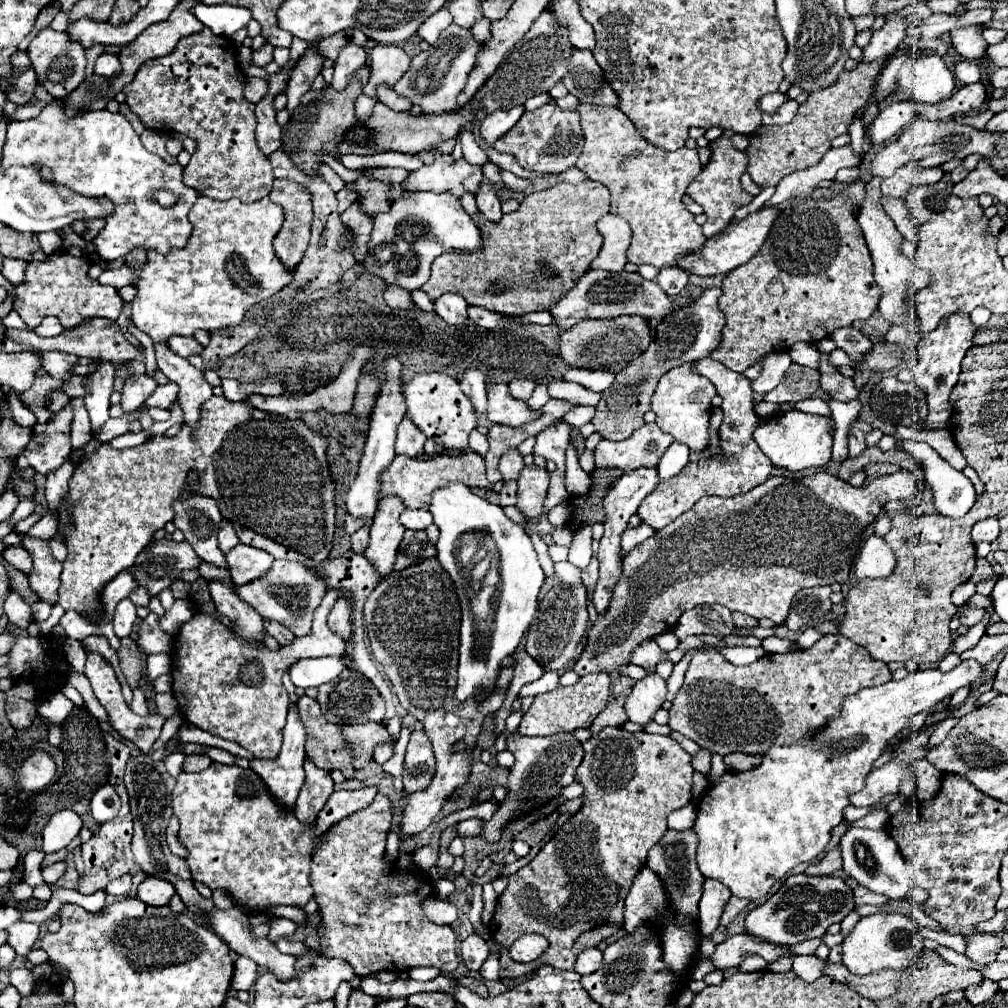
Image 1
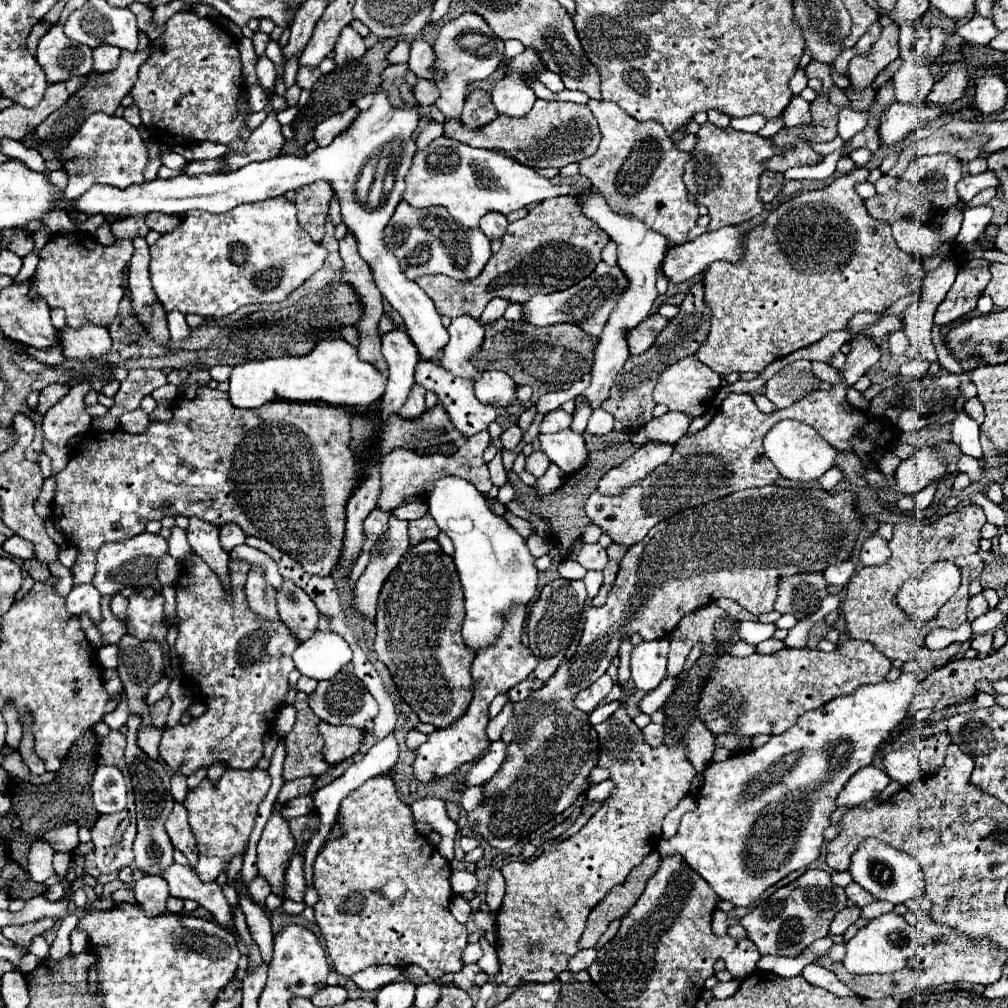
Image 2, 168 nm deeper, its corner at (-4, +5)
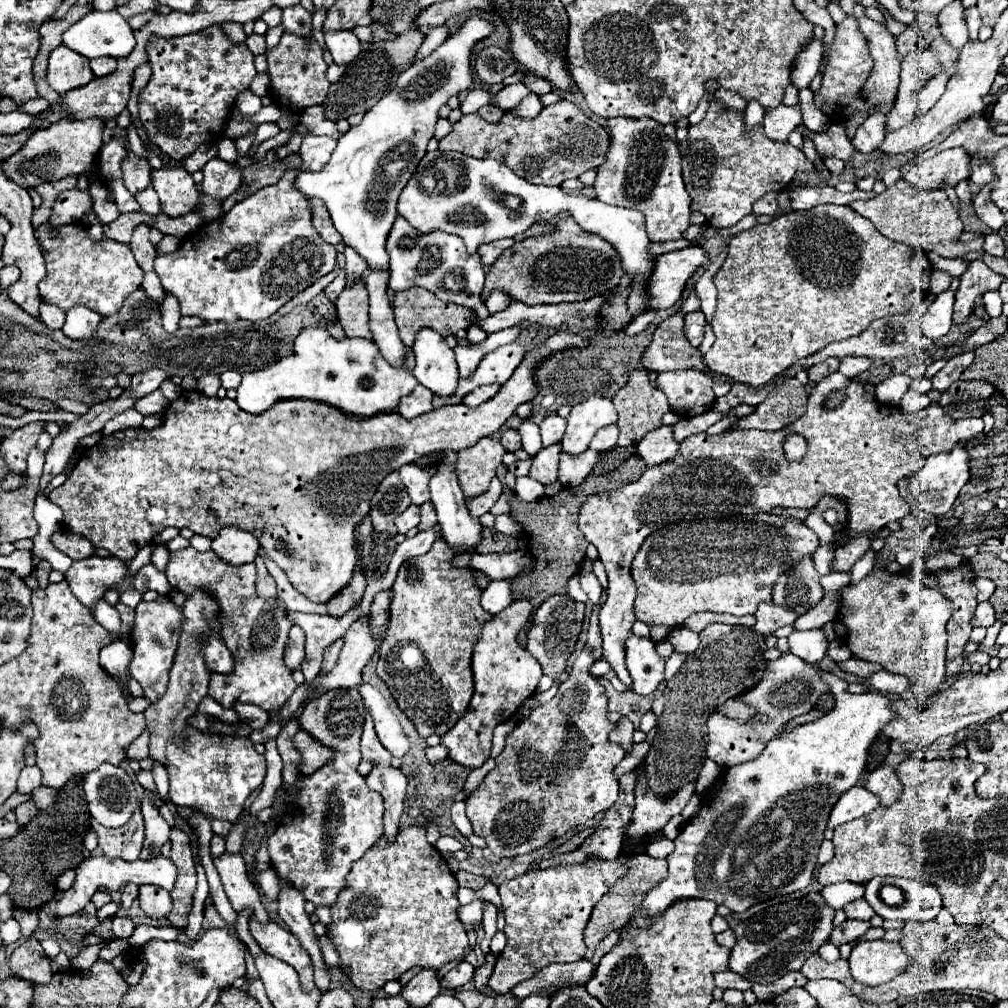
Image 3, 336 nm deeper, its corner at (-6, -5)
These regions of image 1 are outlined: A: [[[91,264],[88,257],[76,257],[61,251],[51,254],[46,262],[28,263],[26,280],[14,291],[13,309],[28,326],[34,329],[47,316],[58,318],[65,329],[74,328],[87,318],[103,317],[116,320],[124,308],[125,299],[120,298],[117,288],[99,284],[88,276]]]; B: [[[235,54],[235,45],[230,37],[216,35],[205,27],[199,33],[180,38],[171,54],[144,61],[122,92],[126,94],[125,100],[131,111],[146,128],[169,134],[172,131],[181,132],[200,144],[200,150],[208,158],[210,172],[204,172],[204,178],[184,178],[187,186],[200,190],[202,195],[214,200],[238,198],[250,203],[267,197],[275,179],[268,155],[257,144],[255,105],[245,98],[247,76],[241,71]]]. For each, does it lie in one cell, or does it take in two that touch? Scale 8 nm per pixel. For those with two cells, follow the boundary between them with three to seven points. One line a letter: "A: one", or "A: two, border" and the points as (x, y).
A: one
B: one

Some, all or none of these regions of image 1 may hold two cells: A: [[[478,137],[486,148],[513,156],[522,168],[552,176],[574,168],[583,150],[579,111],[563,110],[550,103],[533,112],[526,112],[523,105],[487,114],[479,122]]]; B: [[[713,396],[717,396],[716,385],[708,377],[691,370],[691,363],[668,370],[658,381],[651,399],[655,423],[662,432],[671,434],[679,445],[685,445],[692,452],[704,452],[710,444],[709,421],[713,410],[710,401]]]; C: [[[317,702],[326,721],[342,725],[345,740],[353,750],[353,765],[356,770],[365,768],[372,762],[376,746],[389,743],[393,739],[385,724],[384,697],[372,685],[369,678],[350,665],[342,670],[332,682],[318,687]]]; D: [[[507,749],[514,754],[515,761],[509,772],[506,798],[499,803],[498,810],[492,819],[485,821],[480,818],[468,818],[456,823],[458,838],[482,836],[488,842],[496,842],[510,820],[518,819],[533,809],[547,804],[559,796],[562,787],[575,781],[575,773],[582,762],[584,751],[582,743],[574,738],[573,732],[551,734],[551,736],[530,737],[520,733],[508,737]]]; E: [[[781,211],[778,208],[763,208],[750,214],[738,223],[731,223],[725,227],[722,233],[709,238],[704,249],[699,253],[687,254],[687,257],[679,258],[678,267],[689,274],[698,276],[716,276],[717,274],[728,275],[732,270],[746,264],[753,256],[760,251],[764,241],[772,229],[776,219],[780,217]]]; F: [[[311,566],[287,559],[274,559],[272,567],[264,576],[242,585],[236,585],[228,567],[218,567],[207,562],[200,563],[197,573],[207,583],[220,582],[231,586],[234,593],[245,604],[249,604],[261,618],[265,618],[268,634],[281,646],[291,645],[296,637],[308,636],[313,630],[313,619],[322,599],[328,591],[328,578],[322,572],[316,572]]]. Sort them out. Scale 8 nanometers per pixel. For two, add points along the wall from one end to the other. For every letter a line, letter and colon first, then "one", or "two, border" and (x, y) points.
A: two, border (524, 110), (516, 124), (494, 144), (493, 148)
B: one
C: two, border (384, 722), (365, 721), (363, 723), (342, 725)
D: one
E: one
F: two, border (265, 620), (273, 620), (284, 625), (296, 636)

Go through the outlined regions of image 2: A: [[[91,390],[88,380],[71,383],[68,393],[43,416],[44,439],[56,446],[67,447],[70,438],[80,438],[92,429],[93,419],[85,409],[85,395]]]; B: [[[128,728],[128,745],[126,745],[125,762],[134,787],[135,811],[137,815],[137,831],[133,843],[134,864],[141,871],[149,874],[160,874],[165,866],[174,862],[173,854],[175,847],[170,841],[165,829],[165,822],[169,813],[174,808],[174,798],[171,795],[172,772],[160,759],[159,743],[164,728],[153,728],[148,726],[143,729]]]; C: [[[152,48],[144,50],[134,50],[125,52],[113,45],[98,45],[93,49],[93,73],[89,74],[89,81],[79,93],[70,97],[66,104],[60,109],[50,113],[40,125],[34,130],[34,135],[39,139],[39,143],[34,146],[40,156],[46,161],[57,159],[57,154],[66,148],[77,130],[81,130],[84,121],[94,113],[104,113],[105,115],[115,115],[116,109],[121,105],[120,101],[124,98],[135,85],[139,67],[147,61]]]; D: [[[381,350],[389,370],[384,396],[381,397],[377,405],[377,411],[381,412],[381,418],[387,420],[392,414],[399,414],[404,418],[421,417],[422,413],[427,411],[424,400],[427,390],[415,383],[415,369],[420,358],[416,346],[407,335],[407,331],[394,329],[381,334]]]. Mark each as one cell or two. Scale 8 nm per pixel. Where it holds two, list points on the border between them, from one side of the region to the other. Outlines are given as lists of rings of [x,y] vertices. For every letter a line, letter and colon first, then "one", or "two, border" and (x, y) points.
A: one
B: two, border (139, 729), (136, 732), (136, 743), (151, 758), (159, 759)
C: two, border (121, 50), (117, 64), (113, 69), (103, 73), (93, 72)
D: two, border (414, 381), (407, 397), (397, 410), (398, 413)

